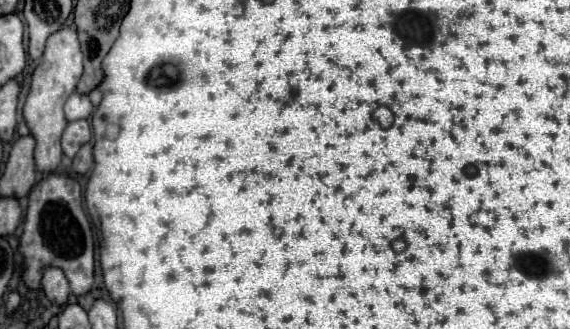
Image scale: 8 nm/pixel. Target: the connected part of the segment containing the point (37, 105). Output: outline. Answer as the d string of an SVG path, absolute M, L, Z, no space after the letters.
M61 28L47 40L43 60L31 76L31 90L23 106L23 118L37 142L33 154L35 166L43 174L55 172L55 168L61 162L61 134L67 126L63 104L69 98L69 94L75 92L75 84L81 78L81 74L83 74L83 56L77 44L77 32L73 32L73 28Z

